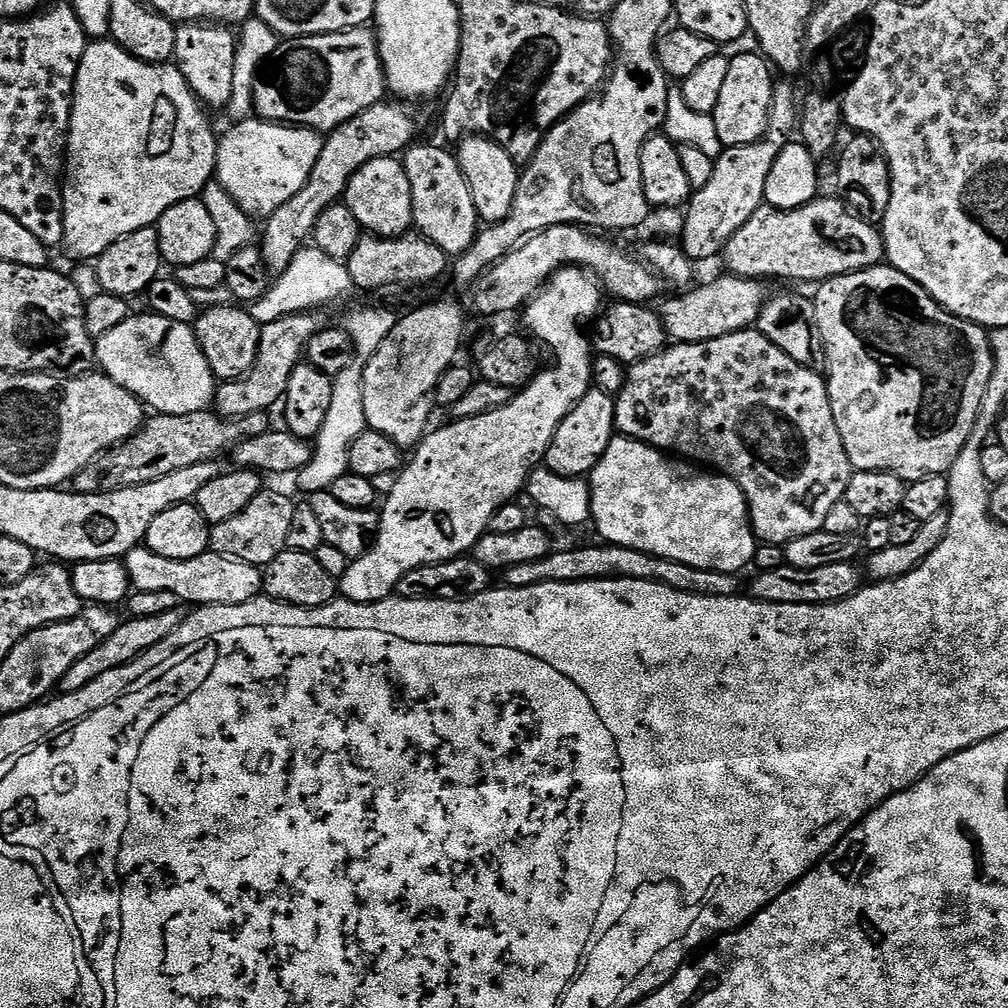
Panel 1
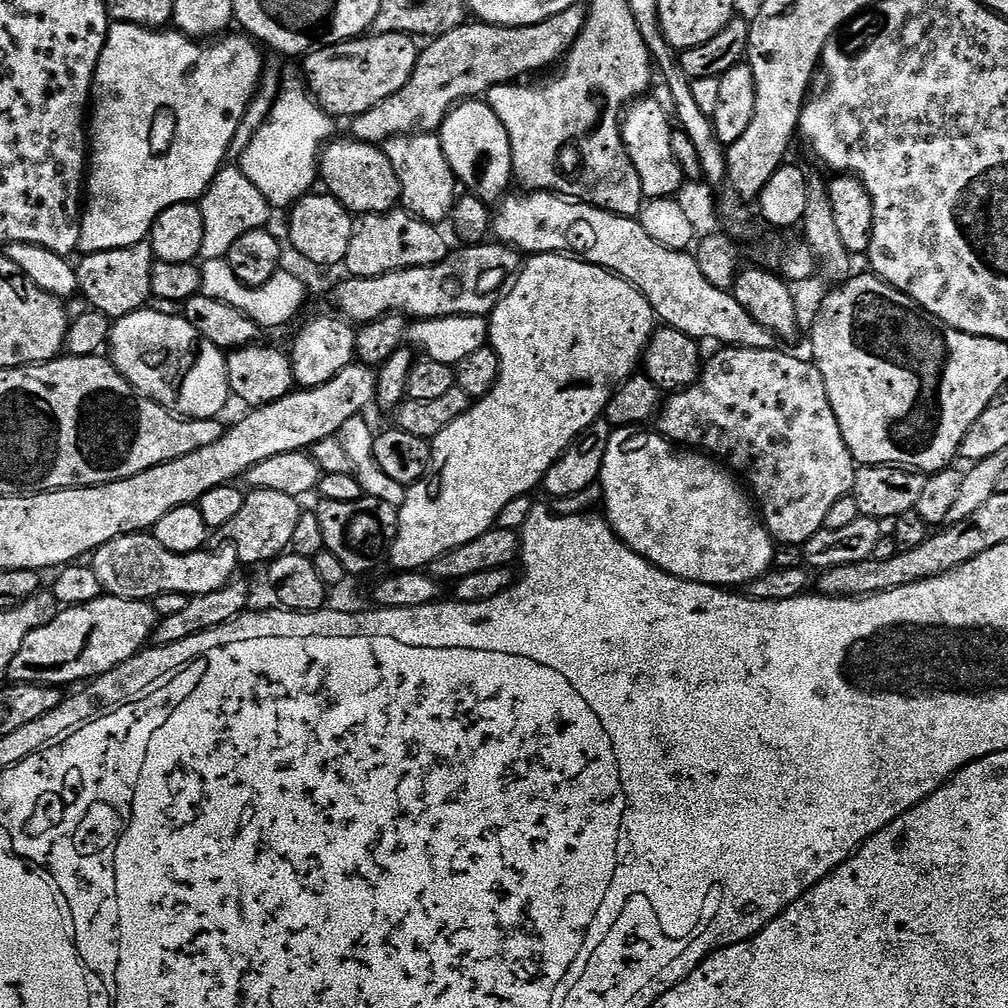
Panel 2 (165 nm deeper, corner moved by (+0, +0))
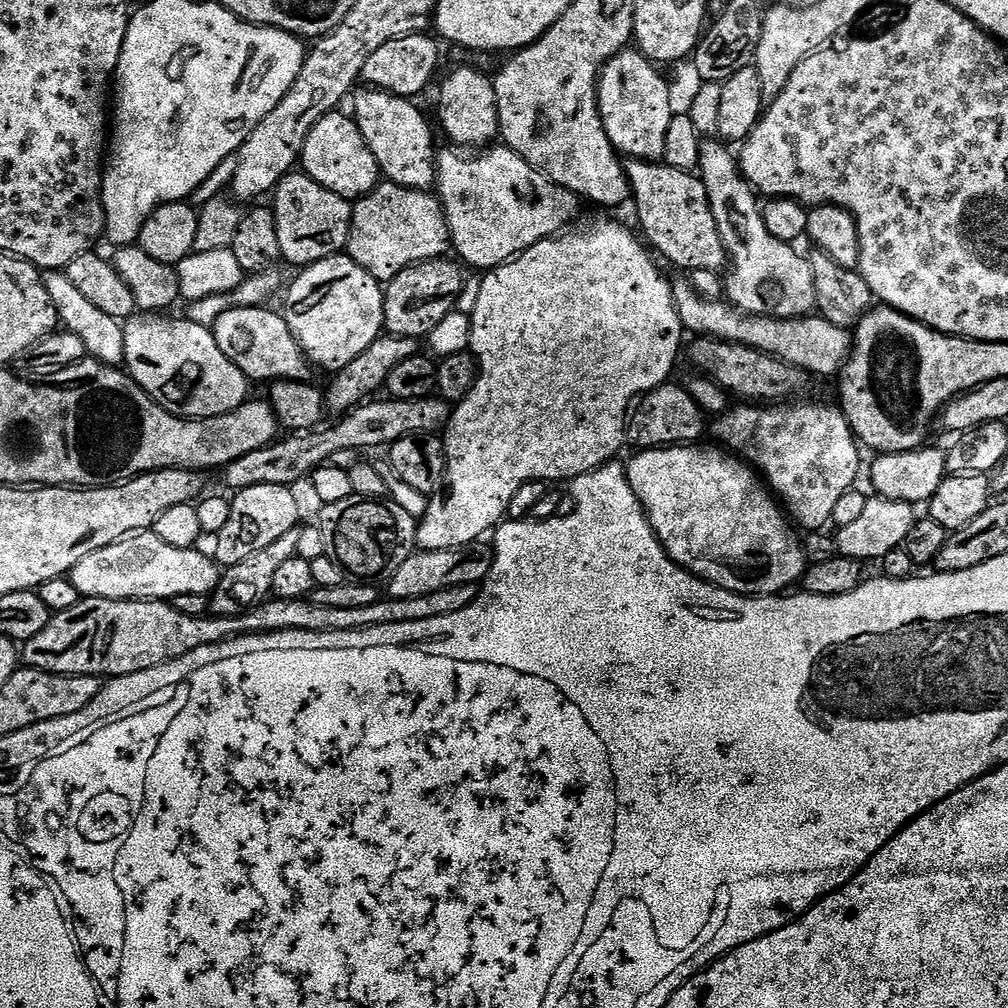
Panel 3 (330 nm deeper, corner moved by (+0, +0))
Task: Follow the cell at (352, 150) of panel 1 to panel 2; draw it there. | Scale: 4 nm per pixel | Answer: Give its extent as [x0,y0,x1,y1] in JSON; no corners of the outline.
[351,2,587,146]

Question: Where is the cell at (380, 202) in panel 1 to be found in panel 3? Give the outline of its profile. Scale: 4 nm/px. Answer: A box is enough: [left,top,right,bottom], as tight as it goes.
[299,110,382,202]

